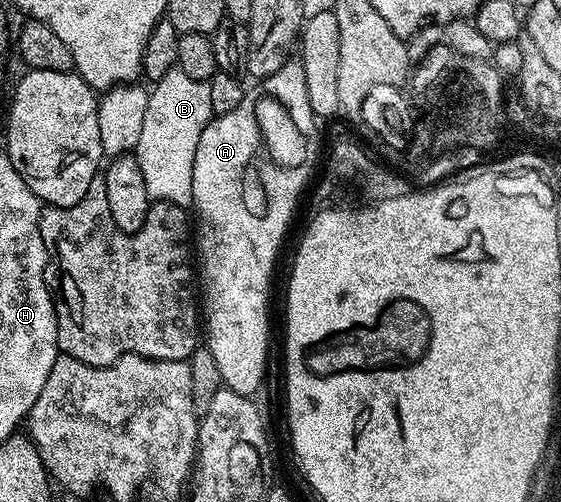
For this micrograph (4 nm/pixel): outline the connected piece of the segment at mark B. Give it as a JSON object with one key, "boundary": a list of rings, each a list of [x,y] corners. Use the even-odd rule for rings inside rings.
{"boundary":[[[177,67],[154,82],[145,107],[145,123],[141,123],[141,139],[137,139],[137,147],[133,151],[133,156],[139,160],[141,175],[145,175],[145,191],[151,196],[152,202],[168,201],[184,207],[192,204],[193,159],[197,155],[201,131],[205,131],[212,116],[208,82],[189,79],[189,75],[185,75]]]}

